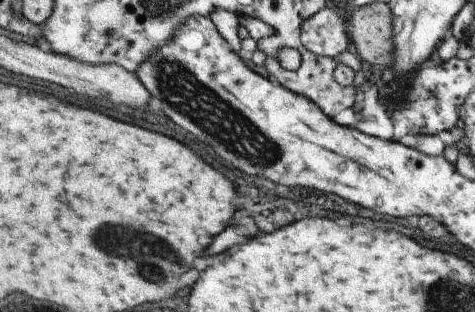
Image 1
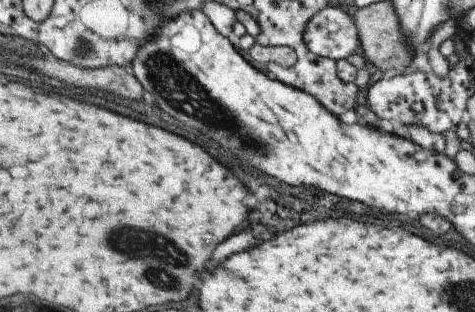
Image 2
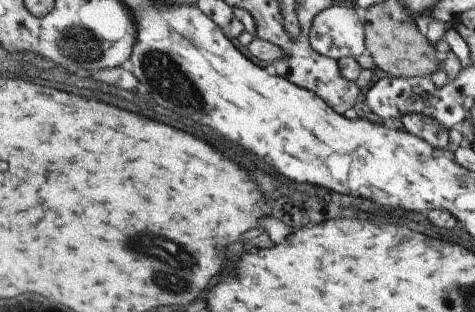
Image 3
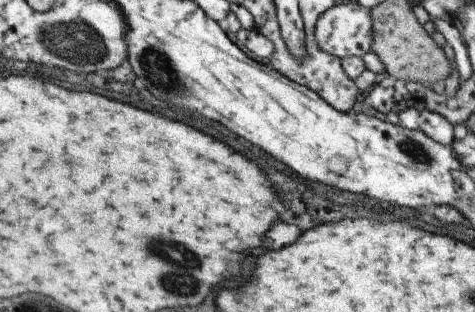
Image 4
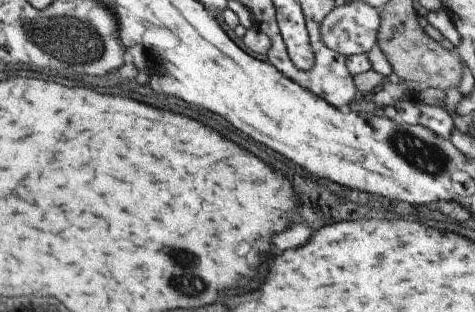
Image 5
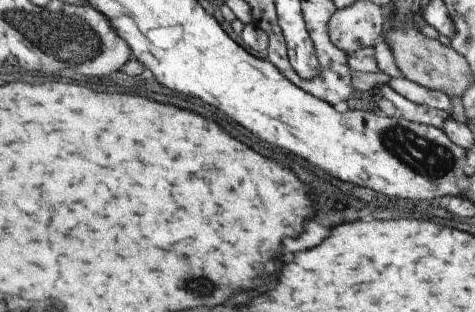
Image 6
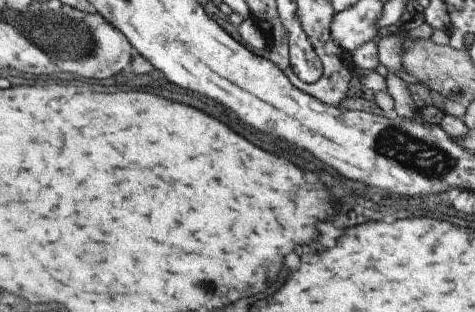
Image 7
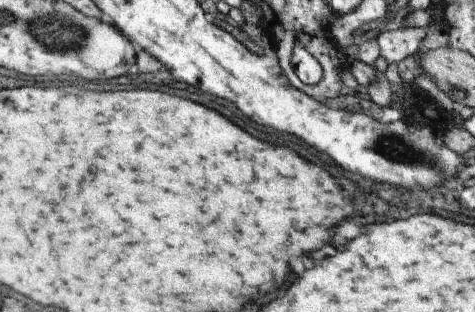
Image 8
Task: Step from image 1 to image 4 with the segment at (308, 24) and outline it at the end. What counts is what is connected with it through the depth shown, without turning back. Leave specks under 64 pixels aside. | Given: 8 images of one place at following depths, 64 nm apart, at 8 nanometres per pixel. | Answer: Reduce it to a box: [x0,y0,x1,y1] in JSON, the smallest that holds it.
[315,2,373,58]

